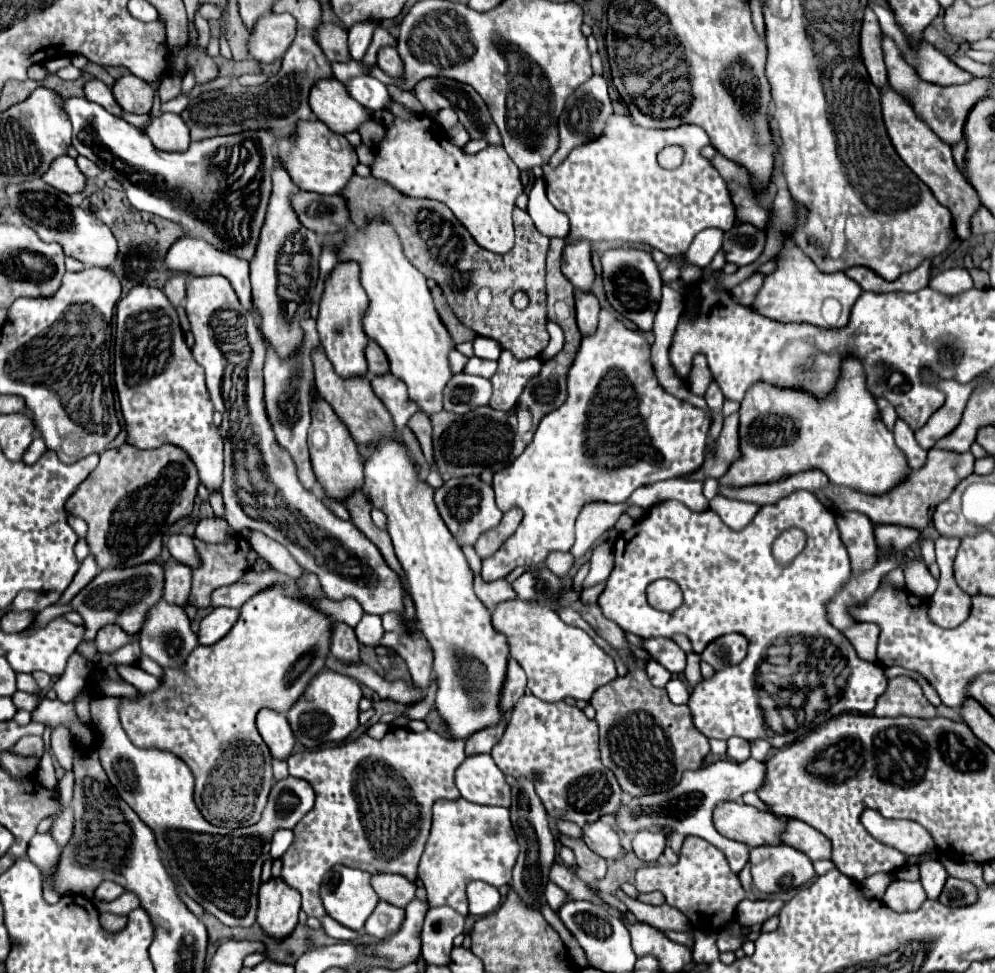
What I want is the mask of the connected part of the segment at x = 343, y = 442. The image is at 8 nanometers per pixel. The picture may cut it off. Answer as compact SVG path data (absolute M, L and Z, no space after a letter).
M316 390L310 392L310 402L312 402L312 424L308 432L308 442L310 442L310 460L314 474L328 496L344 500L346 492L362 488L364 472L358 444L354 442L354 438L350 438L348 428L342 424L342 420L338 420L338 414L334 414L330 404Z

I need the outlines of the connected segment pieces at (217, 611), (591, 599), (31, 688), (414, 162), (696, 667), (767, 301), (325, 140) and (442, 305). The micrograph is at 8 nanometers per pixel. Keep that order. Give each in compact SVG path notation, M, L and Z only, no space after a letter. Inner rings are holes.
M226 606L214 608L200 624L200 630L198 630L200 644L210 646L210 644L218 642L222 636L226 636L230 632L230 628L236 624L238 614L240 612L236 608L226 608Z
M602 582L602 584L598 584L598 586L592 586L592 588L584 588L584 590L582 590L582 594L580 594L580 602L582 602L584 606L594 604L594 602L598 600L598 594L602 592L602 588L604 588L604 582Z
M18 674L16 682L18 682L18 688L20 688L20 690L24 690L24 692L34 693L38 692L39 690L36 681L32 676L30 676L30 674L22 674L22 676Z
M414 116L412 120L396 118L376 150L372 176L388 182L404 196L444 202L472 238L494 254L506 254L514 246L512 210L524 188L520 170L504 148L488 146L468 156L462 148L454 146L438 122L432 122L428 116Z
M690 652L688 654L688 664L686 664L686 670L684 670L684 676L686 676L686 682L696 688L698 682L702 682L702 674L700 674L700 656L696 652Z
M788 240L780 252L778 268L766 276L764 286L758 292L752 306L760 314L780 322L808 322L824 328L840 328L848 324L850 310L860 294L862 294L860 284L854 284L854 280L850 280L844 272L834 272L834 274L820 272L814 266L814 262L804 252L794 248L794 244ZM828 302L832 304L836 302L840 310L832 308L828 310Z
M316 118L296 124L296 142L292 146L290 136L280 138L278 158L284 162L290 178L294 184L298 184L300 190L322 194L340 194L358 166L356 148L344 136L330 132L330 128L326 128L326 124Z
M438 286L432 288L432 296L434 296L434 304L436 304L436 310L438 310L442 322L446 324L448 332L454 336L454 342L460 344L460 342L466 342L466 340L474 340L476 334L474 334L470 328L466 328L466 326L454 316L454 312L450 312L450 306L446 304L446 296L442 294L442 290L440 290Z

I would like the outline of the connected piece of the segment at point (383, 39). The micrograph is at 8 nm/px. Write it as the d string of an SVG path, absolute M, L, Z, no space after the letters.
M376 28L374 38L372 38L372 44L370 44L368 50L366 50L364 64L366 64L366 66L372 66L372 62L376 62L376 54L378 54L378 50L380 50L382 46L396 46L396 44L398 44L396 38L394 38L388 30L384 30L384 28Z

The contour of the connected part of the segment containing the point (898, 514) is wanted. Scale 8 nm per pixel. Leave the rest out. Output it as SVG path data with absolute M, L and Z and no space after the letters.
M928 450L928 460L920 470L912 470L910 476L906 478L906 484L900 484L898 488L894 488L894 492L890 490L888 494L882 496L866 496L860 494L852 488L842 488L836 484L828 484L826 488L818 490L816 496L830 508L836 512L844 512L844 510L856 510L866 514L874 524L896 524L896 526L906 526L906 528L914 528L918 532L924 532L924 528L930 524L934 508L946 500L952 492L952 488L964 480L968 474L972 474L972 466L974 466L974 456L972 452L946 452L946 450Z

